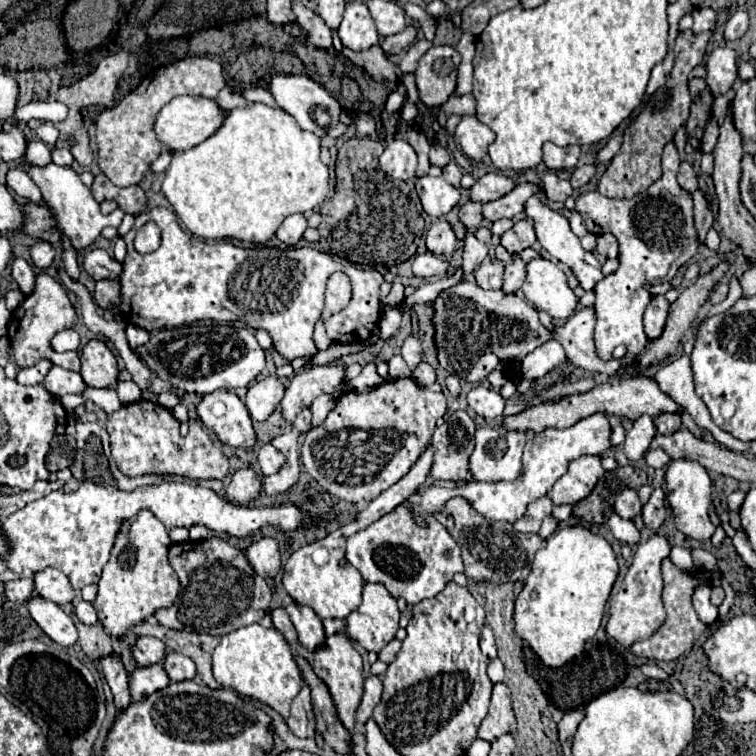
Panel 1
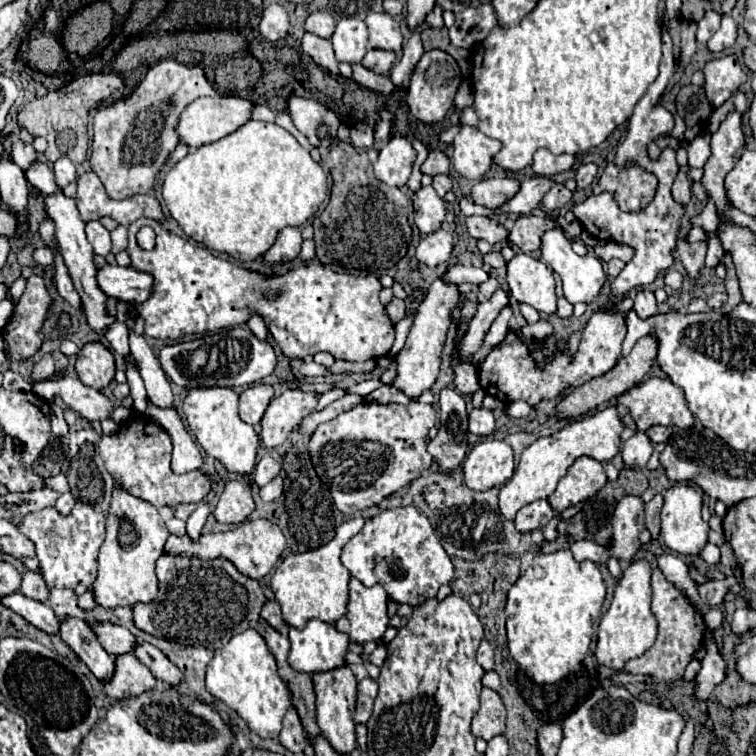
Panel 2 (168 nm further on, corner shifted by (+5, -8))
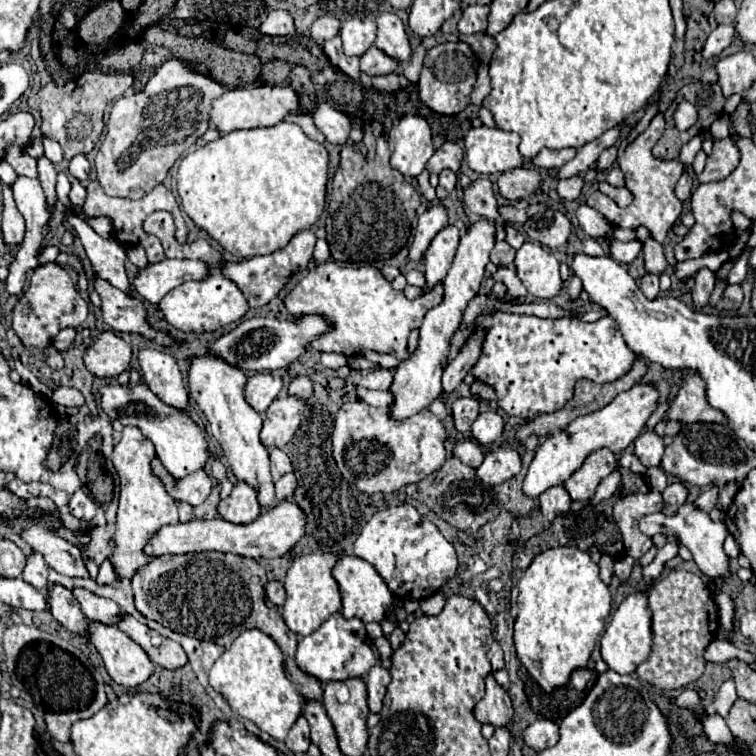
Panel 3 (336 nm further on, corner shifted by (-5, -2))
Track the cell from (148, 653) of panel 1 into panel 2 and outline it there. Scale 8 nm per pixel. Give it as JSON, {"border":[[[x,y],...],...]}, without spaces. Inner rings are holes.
{"border":[[[92,624],[90,626],[100,644],[104,646],[104,650],[108,654],[114,654],[114,656],[122,656],[122,654],[132,654],[134,648],[138,646],[134,634],[122,626],[114,626],[114,624]]]}

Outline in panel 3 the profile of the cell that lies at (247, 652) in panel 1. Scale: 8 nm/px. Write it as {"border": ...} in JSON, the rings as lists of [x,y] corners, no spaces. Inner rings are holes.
{"border":[[[260,630],[242,632],[234,644],[214,662],[210,670],[210,686],[224,696],[232,712],[252,720],[262,732],[276,740],[284,740],[296,718],[302,714],[302,700],[296,684],[284,674],[284,658],[278,644]]]}

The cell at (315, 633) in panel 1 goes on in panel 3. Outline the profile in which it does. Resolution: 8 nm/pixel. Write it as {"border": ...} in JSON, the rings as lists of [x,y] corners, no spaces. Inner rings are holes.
{"border":[[[340,612],[332,614],[316,632],[298,640],[296,664],[306,674],[318,678],[320,684],[334,682],[334,680],[348,680],[348,678],[364,678],[372,666],[378,664],[370,644],[364,622],[360,618],[346,620]]]}

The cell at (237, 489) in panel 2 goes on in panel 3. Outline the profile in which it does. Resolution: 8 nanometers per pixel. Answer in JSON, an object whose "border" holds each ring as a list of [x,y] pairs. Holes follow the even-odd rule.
{"border":[[[238,482],[232,494],[218,504],[218,514],[232,524],[250,524],[260,516],[256,490],[246,482]]]}

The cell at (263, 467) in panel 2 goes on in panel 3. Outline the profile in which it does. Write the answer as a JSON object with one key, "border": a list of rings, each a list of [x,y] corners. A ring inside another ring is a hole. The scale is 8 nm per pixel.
{"border":[[[270,448],[270,468],[272,468],[272,478],[274,480],[278,480],[284,474],[288,474],[288,472],[294,470],[288,454],[282,452],[280,448]]]}

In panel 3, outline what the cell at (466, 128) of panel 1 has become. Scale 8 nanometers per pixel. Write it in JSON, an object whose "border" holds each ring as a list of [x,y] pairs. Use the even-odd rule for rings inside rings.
{"border":[[[480,126],[472,128],[464,142],[466,162],[470,170],[478,174],[492,176],[522,166],[522,156],[518,152],[520,136],[516,132]]]}

